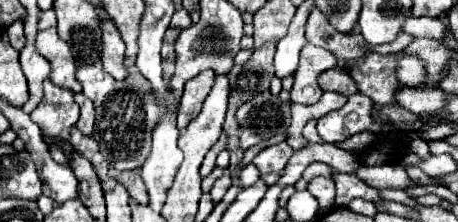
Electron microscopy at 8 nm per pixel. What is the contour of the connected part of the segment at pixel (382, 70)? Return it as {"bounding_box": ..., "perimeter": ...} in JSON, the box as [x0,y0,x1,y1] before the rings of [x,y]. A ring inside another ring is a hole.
{"bounding_box":[350,52,402,108],"perimeter":[[[368,52],[366,60],[350,70],[352,78],[358,84],[360,94],[366,94],[368,98],[372,98],[376,108],[396,104],[394,92],[402,88],[394,76],[396,56],[400,54],[380,56],[376,52]]]}

